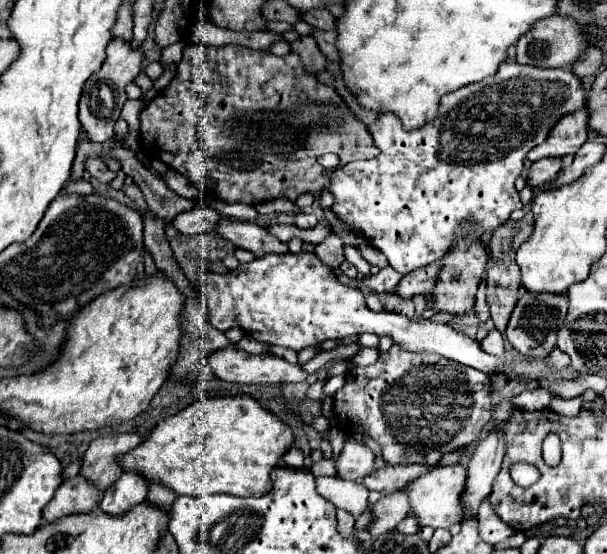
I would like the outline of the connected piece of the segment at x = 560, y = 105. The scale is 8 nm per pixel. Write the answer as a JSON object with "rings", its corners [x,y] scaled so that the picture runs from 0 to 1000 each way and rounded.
{"rings":[[[832,110],[829,117],[822,117],[819,132],[809,135],[809,139],[799,139],[796,146],[786,146],[783,153],[769,153],[736,175],[730,175],[730,182],[723,182],[723,204],[713,218],[703,218],[697,229],[684,233],[684,236],[667,236],[661,218],[638,204],[638,208],[624,208],[624,215],[608,226],[608,240],[618,255],[618,262],[624,265],[624,280],[614,283],[614,287],[598,287],[598,291],[578,291],[578,294],[568,294],[562,301],[555,301],[545,316],[545,330],[542,330],[542,348],[549,352],[552,366],[545,374],[545,381],[558,392],[558,399],[565,399],[568,406],[575,406],[582,417],[595,421],[618,449],[624,449],[641,478],[647,486],[654,486],[661,496],[671,496],[684,486],[694,486],[694,482],[703,482],[710,478],[713,471],[727,468],[727,460],[733,460],[743,442],[746,442],[746,421],[750,421],[750,410],[759,406],[756,399],[766,399],[766,395],[779,395],[783,403],[773,403],[779,406],[779,417],[786,424],[792,424],[796,417],[809,413],[815,417],[822,406],[829,406],[835,395],[839,395],[839,384],[848,381],[848,377],[858,377],[862,366],[855,359],[855,348],[848,341],[848,323],[858,316],[858,305],[862,305],[862,287],[868,280],[871,269],[878,269],[881,262],[895,258],[901,251],[901,240],[914,229],[914,222],[934,208],[934,204],[944,204],[951,197],[960,197],[960,186],[964,186],[964,171],[967,164],[960,161],[957,146],[951,135],[944,135],[941,125],[891,125],[891,121],[871,121],[871,117],[855,117],[855,114],[839,114]]]}

